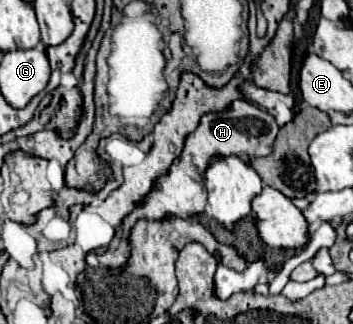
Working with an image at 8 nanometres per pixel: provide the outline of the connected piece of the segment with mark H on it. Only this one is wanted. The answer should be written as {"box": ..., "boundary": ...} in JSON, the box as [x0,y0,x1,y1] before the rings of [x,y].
{"box":[95,100,279,266],"boundary":[[[233,100],[227,110],[223,112],[209,112],[203,114],[199,120],[199,128],[187,136],[183,152],[171,162],[171,168],[167,174],[159,176],[151,190],[145,194],[143,204],[135,206],[133,212],[129,212],[123,222],[121,222],[121,240],[115,240],[117,246],[115,250],[107,250],[105,254],[95,254],[97,260],[105,266],[125,266],[129,258],[129,230],[139,218],[149,218],[149,220],[161,220],[167,214],[175,214],[181,218],[189,218],[193,214],[199,214],[205,210],[207,202],[207,190],[203,184],[203,172],[207,168],[207,160],[213,154],[223,154],[223,156],[239,156],[249,164],[251,156],[267,156],[271,152],[273,140],[277,136],[279,124],[273,120],[273,116],[245,100]]]}

